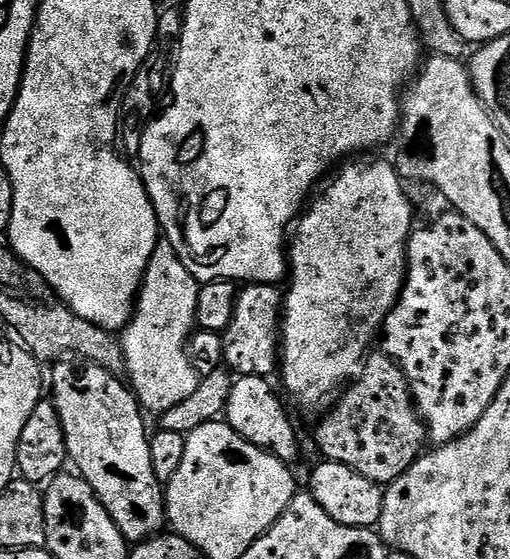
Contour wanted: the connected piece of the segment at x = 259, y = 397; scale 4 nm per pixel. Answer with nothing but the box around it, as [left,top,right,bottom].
[226,376,300,462]

